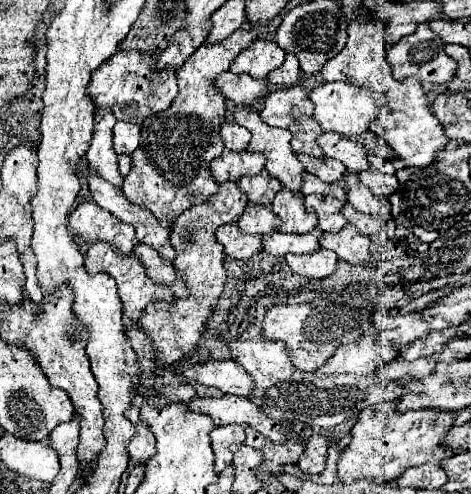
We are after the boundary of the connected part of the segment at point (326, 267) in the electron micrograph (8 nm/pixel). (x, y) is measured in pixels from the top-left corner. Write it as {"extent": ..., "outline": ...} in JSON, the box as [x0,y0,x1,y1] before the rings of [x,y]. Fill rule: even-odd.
{"extent":[287,249,337,279],"outline":[[[319,249],[309,255],[287,255],[289,267],[309,279],[325,279],[337,269],[337,255],[333,251]]]}

